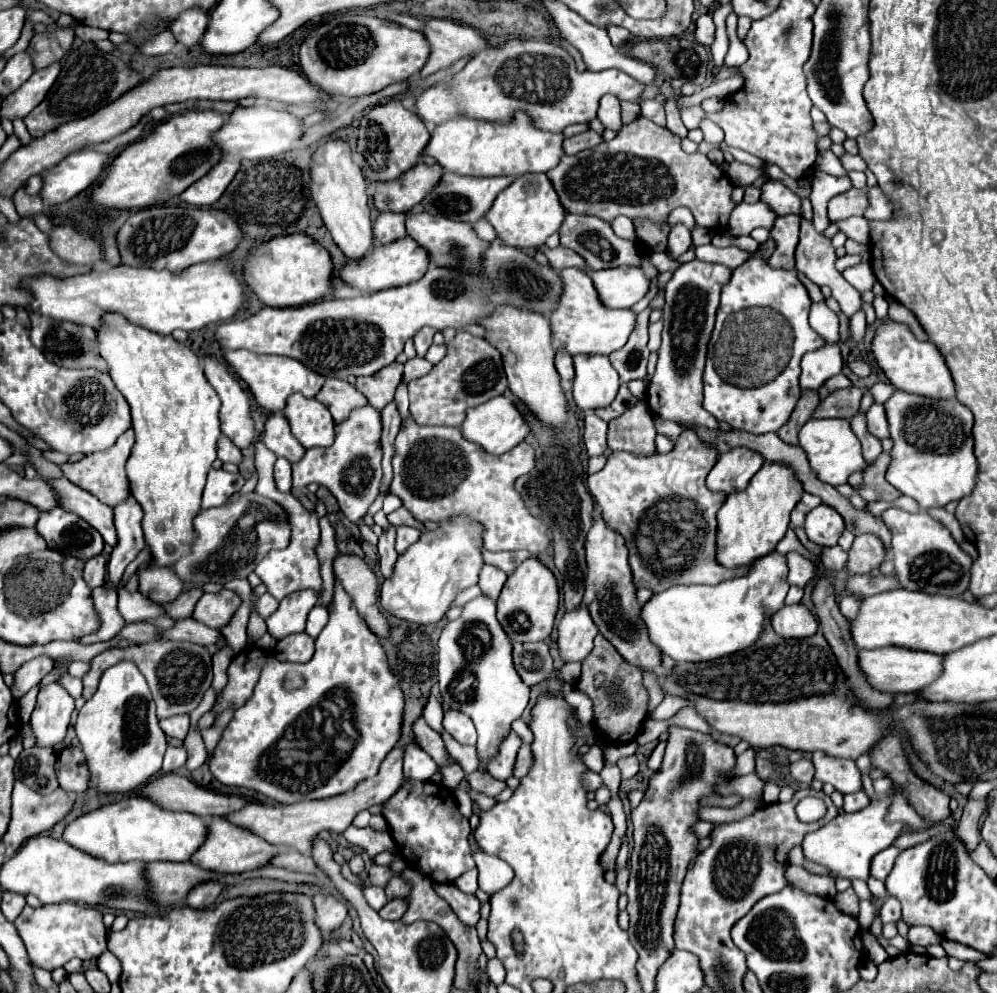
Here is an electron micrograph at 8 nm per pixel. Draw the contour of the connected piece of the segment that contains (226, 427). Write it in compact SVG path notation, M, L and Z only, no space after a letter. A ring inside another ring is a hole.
M204 358L204 374L210 386L218 392L222 400L220 408L220 428L240 450L244 450L254 438L254 422L250 414L248 392L230 374L226 362Z

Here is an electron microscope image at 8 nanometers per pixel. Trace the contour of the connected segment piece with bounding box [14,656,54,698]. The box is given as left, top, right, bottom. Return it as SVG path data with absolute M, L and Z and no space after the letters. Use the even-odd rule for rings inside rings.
M38 656L38 660L30 660L22 664L22 668L16 672L16 688L14 696L24 696L32 686L36 686L50 670L54 668L54 660L48 656Z

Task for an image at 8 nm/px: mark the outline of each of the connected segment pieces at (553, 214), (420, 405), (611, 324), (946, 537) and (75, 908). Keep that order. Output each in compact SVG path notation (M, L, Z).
M526 174L516 178L514 184L498 194L486 218L506 246L536 248L542 246L550 234L558 232L562 220L566 218L566 210L562 208L562 202L558 200L558 194L554 192L554 186L546 174Z
M458 332L446 348L446 356L426 376L408 382L410 414L418 424L458 426L466 418L466 408L484 404L486 400L504 394L508 388L500 354L484 338Z
M580 268L558 270L558 278L562 280L562 296L560 296L554 312L550 312L550 328L552 328L556 354L608 356L608 354L620 350L632 332L636 314L632 314L630 310L604 308L598 300L598 294L594 290L594 284L592 284L588 272L582 272Z
M900 508L884 510L882 520L892 532L896 576L898 576L898 584L904 590L962 598L962 594L970 586L972 558L954 542L950 530L940 520L932 518L928 512L912 514Z
M60 902L40 908L26 906L14 924L20 938L26 944L32 964L44 970L54 970L58 966L64 966L68 960L76 956L80 960L88 960L88 956L98 958L102 952L106 952L108 932L102 924L102 912L92 906L80 906L72 902Z

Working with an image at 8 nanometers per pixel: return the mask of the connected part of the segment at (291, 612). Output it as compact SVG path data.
M302 590L286 596L286 600L280 602L278 610L270 618L266 618L268 632L276 640L282 640L284 636L294 632L304 632L306 616L316 604L318 604L318 594L310 590Z

